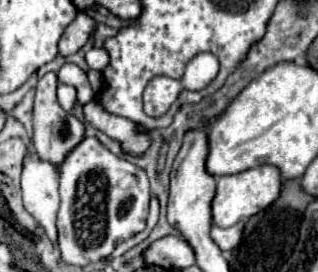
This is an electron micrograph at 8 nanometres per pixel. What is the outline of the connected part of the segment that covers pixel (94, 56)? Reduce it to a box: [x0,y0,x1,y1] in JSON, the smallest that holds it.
[84,47,108,71]

